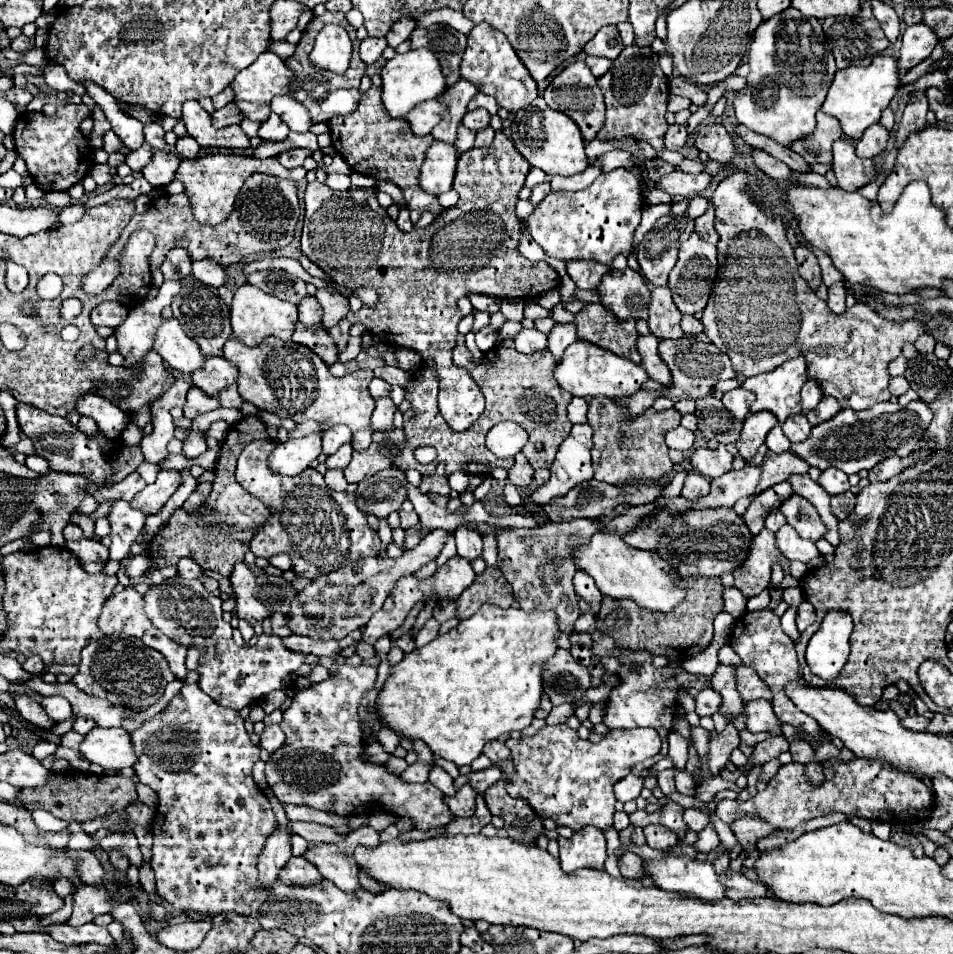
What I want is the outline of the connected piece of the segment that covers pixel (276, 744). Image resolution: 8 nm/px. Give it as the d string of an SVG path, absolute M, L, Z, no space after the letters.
M274 724L274 726L266 726L266 730L262 732L260 746L266 748L270 754L274 754L284 744L284 740L286 740L286 736L284 736L282 728L278 724Z

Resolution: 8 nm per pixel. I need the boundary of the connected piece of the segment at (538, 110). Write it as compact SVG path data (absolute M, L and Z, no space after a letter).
M538 96L528 108L516 112L512 122L512 140L516 150L530 162L530 166L544 170L546 174L574 176L590 166L584 154L584 138L578 124L562 112L552 110L542 96Z

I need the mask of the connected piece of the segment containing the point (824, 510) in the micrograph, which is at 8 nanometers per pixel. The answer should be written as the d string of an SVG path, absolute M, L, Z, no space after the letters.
M792 476L790 478L790 484L794 486L794 492L796 494L800 494L800 496L804 496L806 500L810 500L816 508L818 508L818 514L820 514L820 518L822 518L822 522L824 522L824 526L828 528L828 532L826 532L826 540L832 544L832 546L836 546L838 544L838 518L832 514L832 508L830 508L830 494L818 484L818 482L814 482L810 476Z

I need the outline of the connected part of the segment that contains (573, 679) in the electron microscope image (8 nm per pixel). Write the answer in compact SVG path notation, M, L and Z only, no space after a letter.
M558 650L544 668L544 694L550 696L552 704L578 702L590 688L590 672L586 666L576 662L568 650Z

